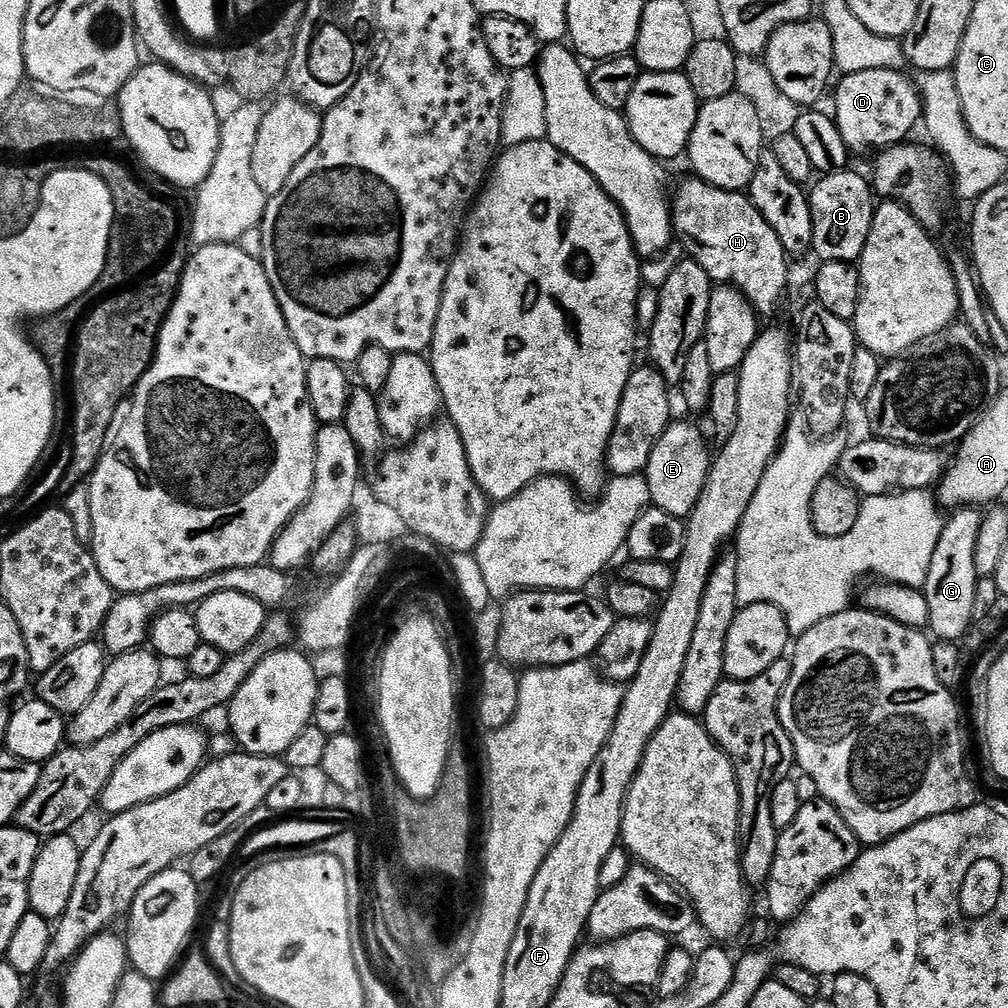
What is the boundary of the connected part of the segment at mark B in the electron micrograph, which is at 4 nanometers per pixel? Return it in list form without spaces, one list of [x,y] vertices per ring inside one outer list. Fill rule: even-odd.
[[[837,170],[821,175],[811,185],[810,203],[812,205],[812,252],[820,255],[821,261],[847,260],[859,261],[870,234],[874,203],[874,188],[853,170]]]

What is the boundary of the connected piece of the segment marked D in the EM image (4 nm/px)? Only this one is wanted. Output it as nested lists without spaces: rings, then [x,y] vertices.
[[[862,70],[850,72],[839,77],[840,85],[836,88],[836,126],[844,139],[844,145],[849,150],[856,148],[876,148],[883,150],[905,143],[912,132],[912,127],[922,120],[922,101],[917,87],[904,77],[904,74],[894,70]]]

